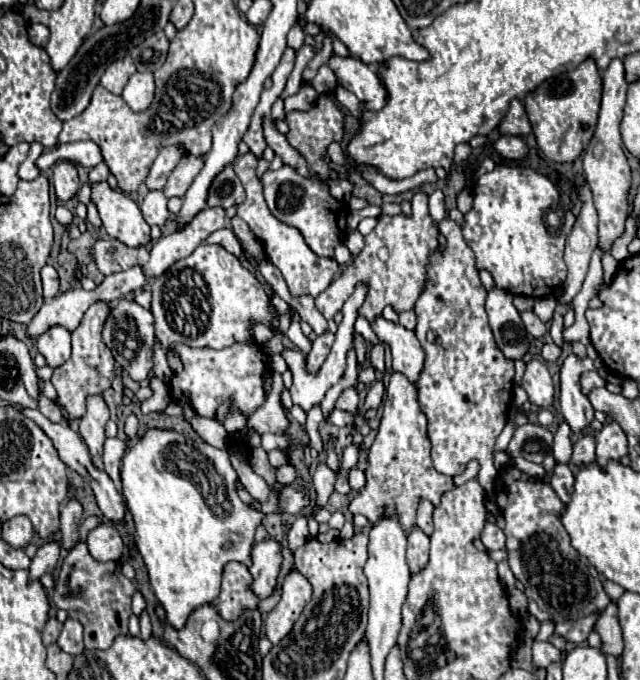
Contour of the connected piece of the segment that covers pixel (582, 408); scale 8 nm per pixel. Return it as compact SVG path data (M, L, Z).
M570 354L564 360L562 372L560 372L560 408L562 408L564 420L568 422L574 434L582 434L584 428L588 428L590 422L594 420L594 408L578 386L578 376L588 370L594 370L594 364L590 358L580 360L574 354Z

